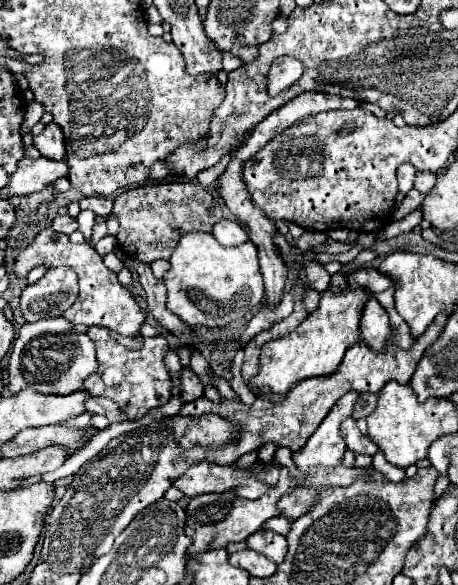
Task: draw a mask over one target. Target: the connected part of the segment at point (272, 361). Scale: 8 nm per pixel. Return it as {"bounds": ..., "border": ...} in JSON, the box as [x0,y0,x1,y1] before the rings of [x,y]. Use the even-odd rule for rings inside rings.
{"bounds":[250,289,366,393],"border":[[[344,289],[342,293],[332,293],[332,291],[324,291],[320,297],[320,307],[316,311],[310,313],[310,317],[306,317],[292,333],[272,339],[268,343],[262,345],[260,349],[260,367],[258,373],[250,379],[254,389],[268,389],[270,393],[286,393],[286,389],[290,389],[294,383],[304,381],[308,377],[328,377],[330,373],[334,373],[338,369],[338,365],[342,363],[344,351],[354,345],[354,341],[362,341],[360,333],[358,333],[358,317],[362,313],[362,305],[366,301],[366,293],[364,289]]]}

